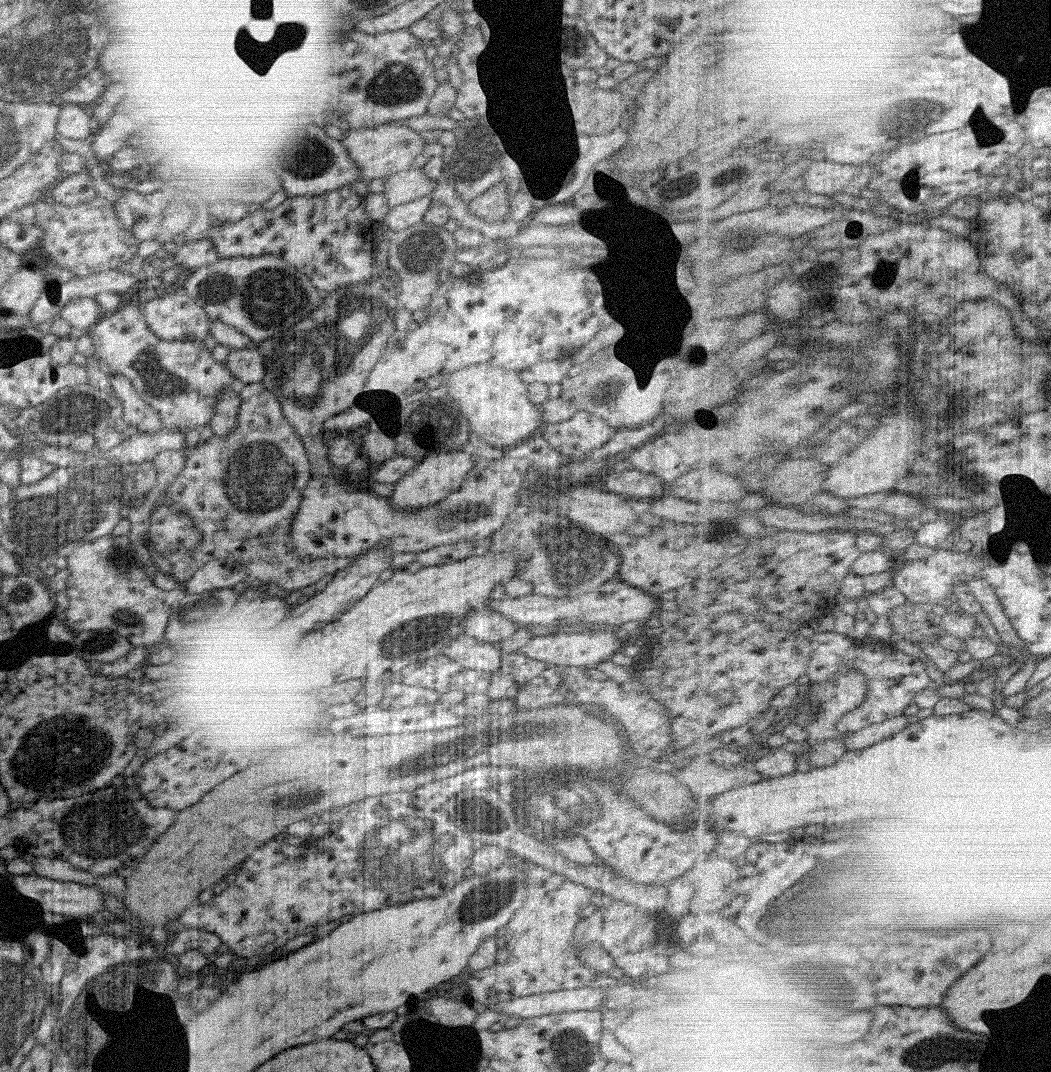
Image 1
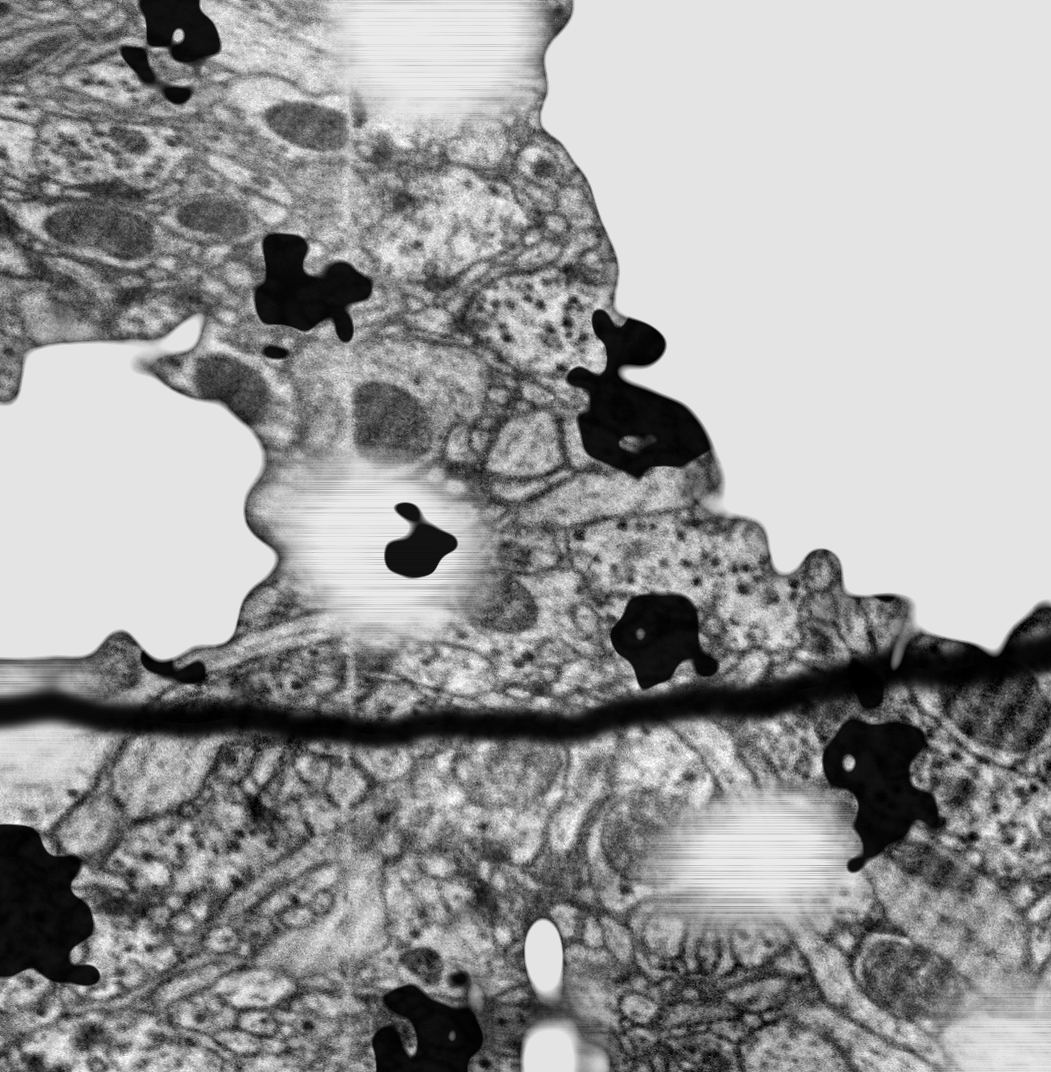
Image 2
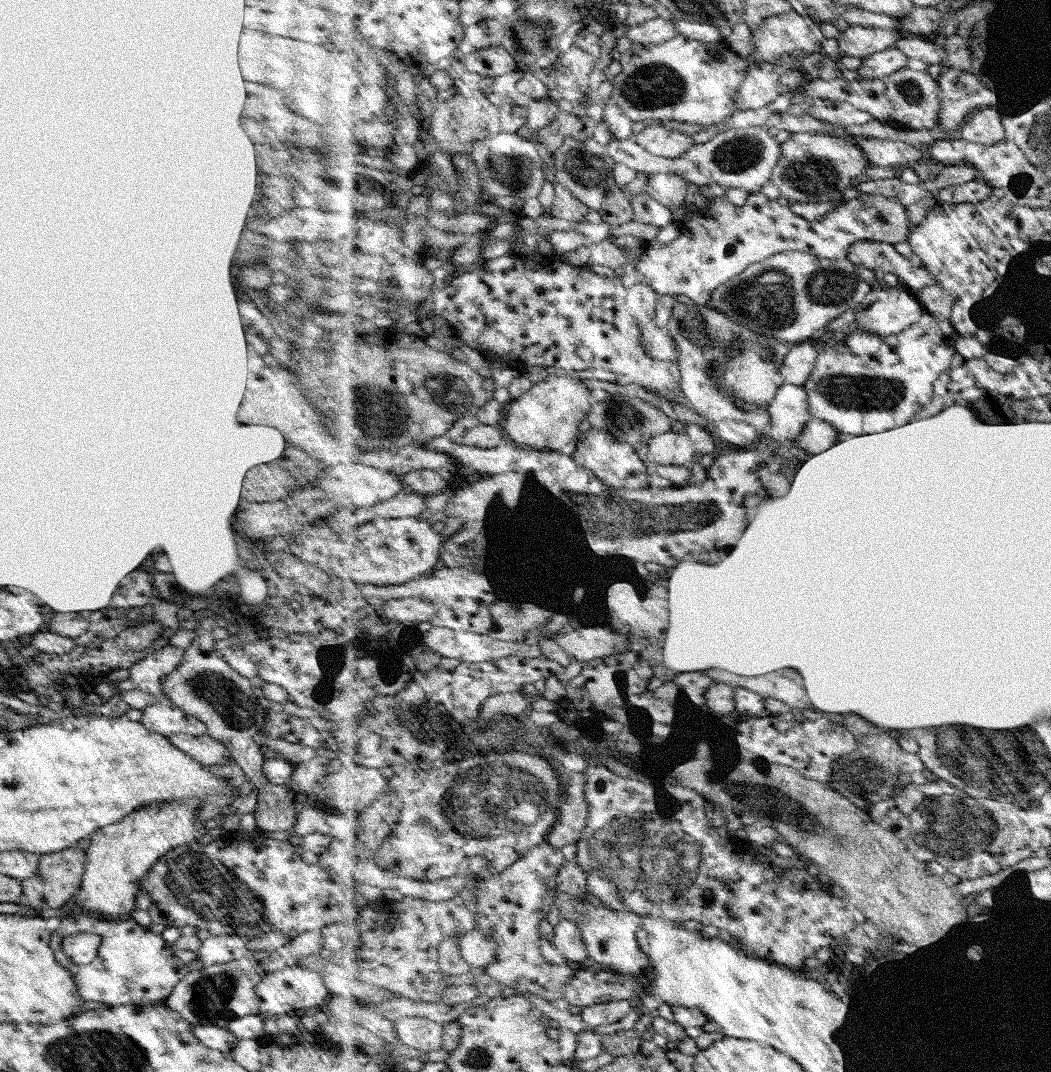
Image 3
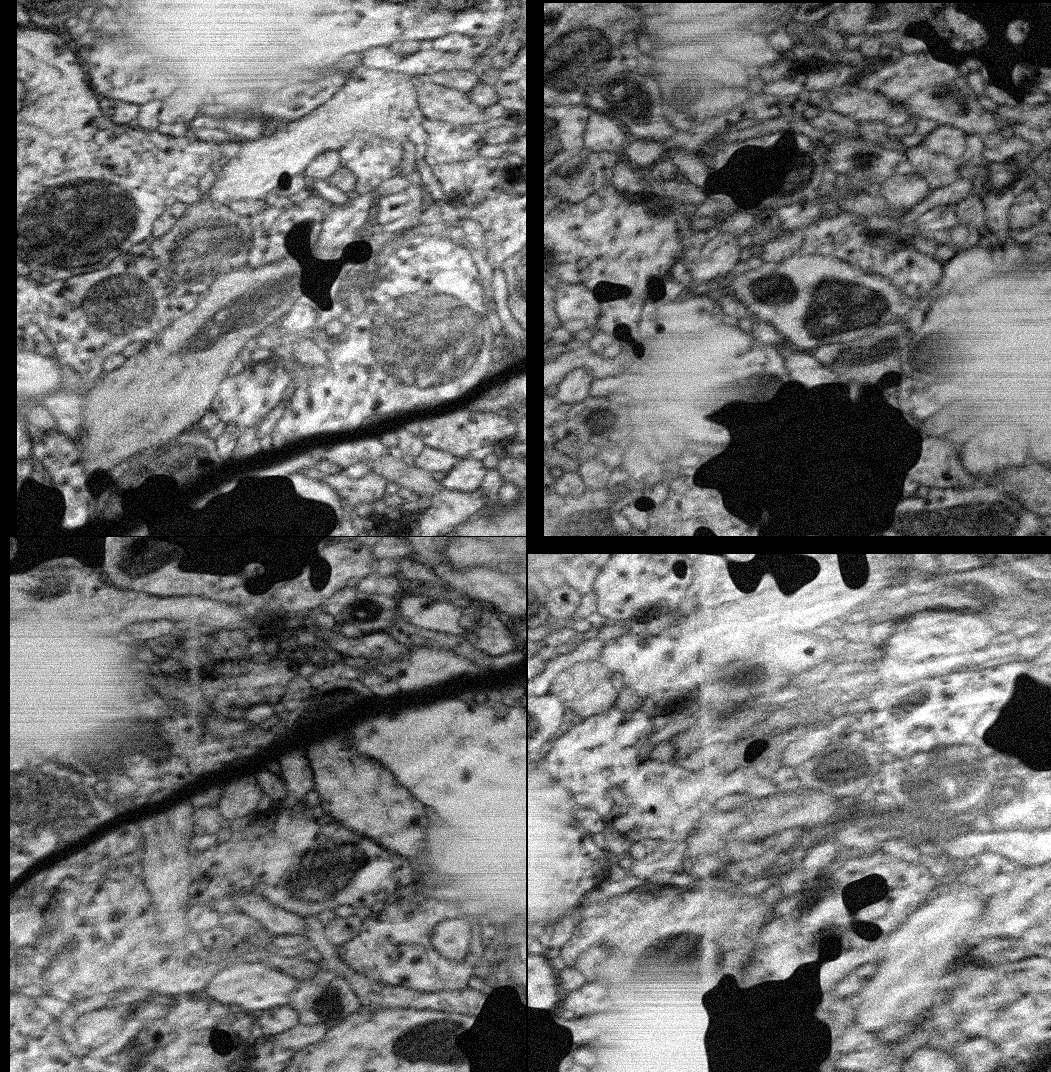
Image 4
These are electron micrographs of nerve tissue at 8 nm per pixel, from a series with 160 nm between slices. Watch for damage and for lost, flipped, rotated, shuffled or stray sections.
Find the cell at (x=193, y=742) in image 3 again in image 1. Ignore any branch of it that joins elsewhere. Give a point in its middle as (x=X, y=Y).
(x=872, y=735)

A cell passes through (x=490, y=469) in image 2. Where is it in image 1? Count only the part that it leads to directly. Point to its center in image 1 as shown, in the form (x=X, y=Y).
(x=494, y=403)

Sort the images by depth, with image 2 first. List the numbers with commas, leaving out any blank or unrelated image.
2, 4, 3, 1

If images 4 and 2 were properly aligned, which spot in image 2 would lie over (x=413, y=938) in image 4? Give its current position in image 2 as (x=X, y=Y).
(x=114, y=935)

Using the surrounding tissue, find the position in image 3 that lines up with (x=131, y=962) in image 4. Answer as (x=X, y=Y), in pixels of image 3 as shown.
(x=398, y=971)

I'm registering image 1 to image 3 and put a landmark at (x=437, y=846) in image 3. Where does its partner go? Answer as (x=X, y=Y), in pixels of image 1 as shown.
(x=613, y=846)

